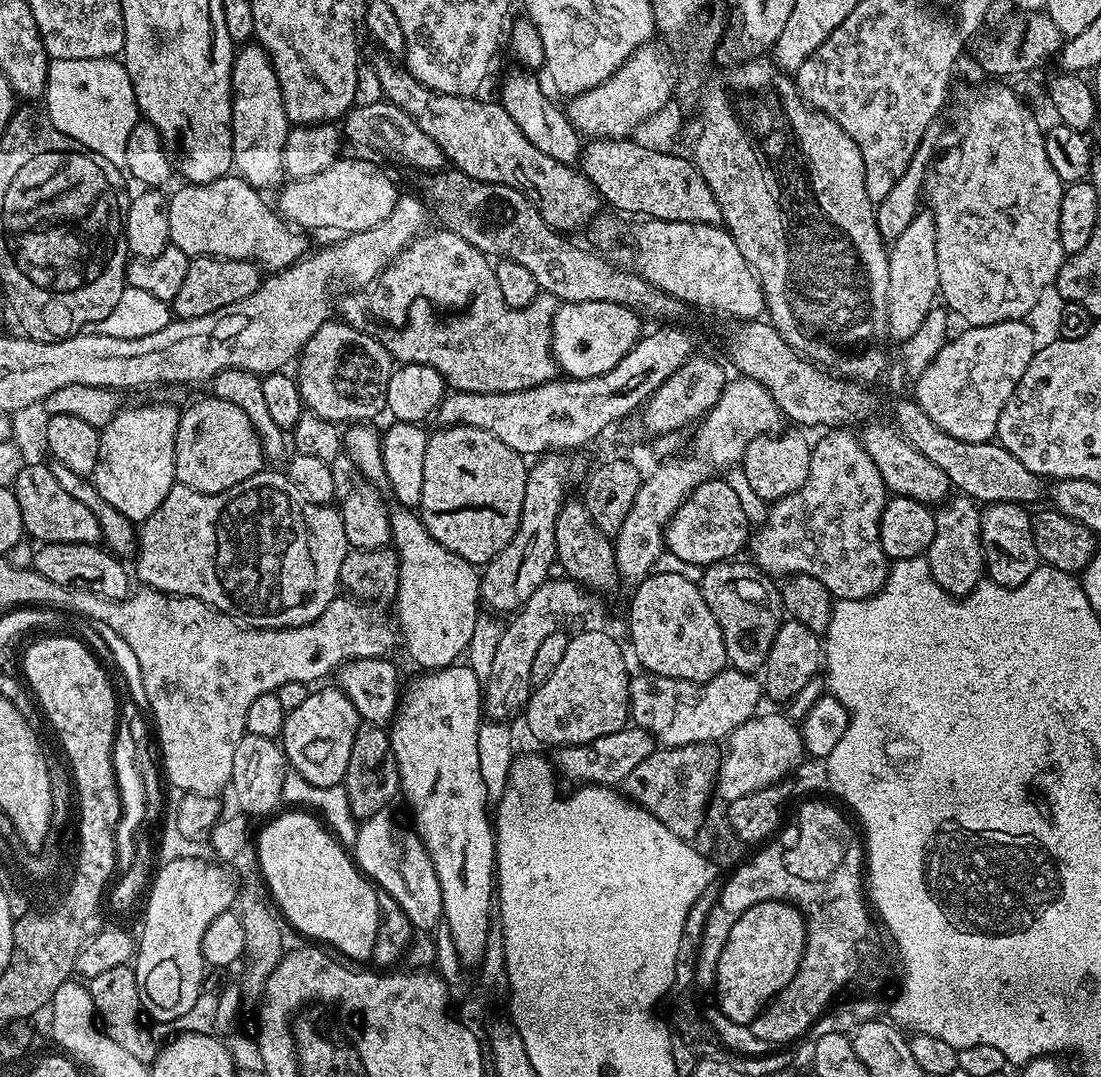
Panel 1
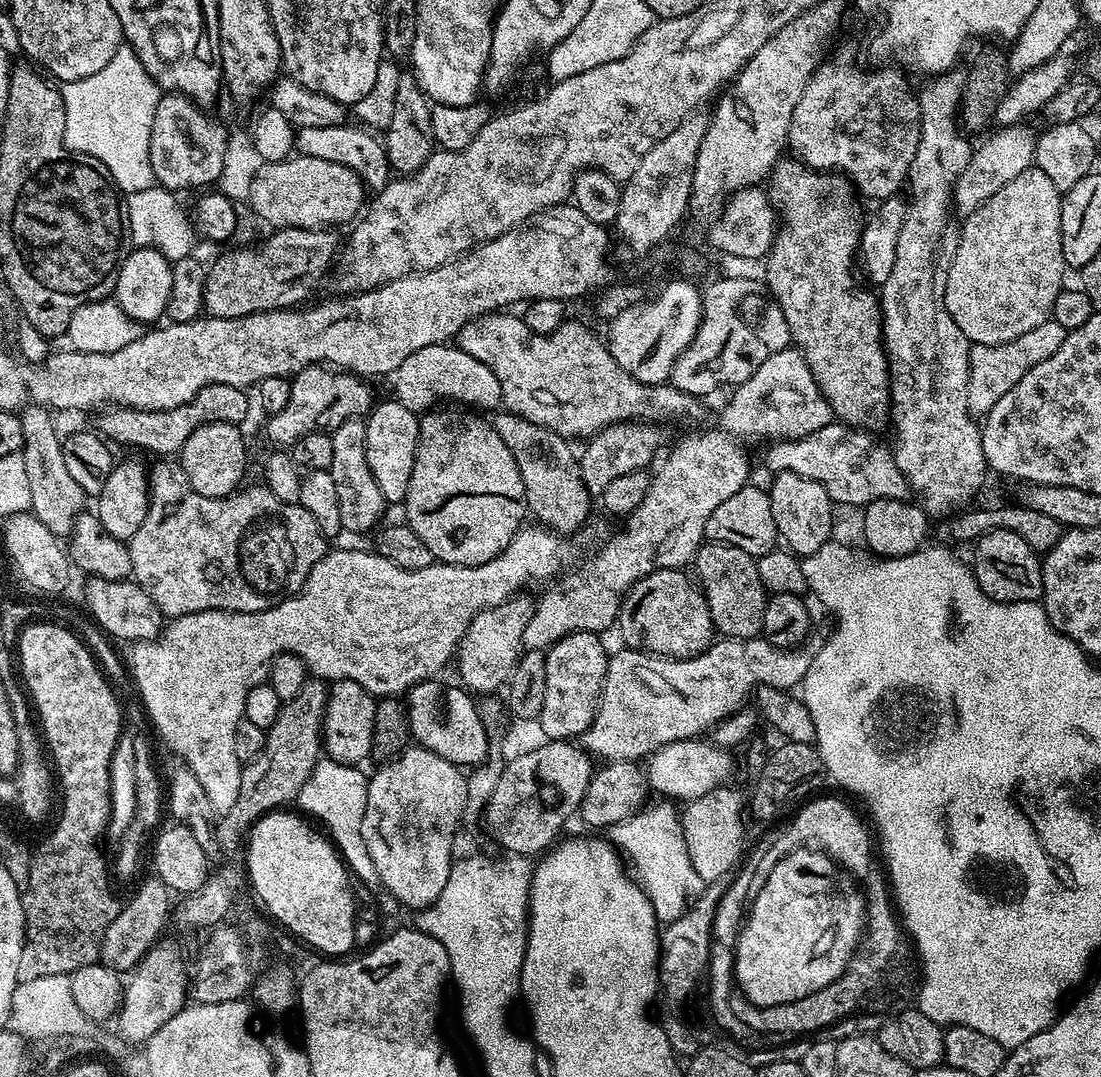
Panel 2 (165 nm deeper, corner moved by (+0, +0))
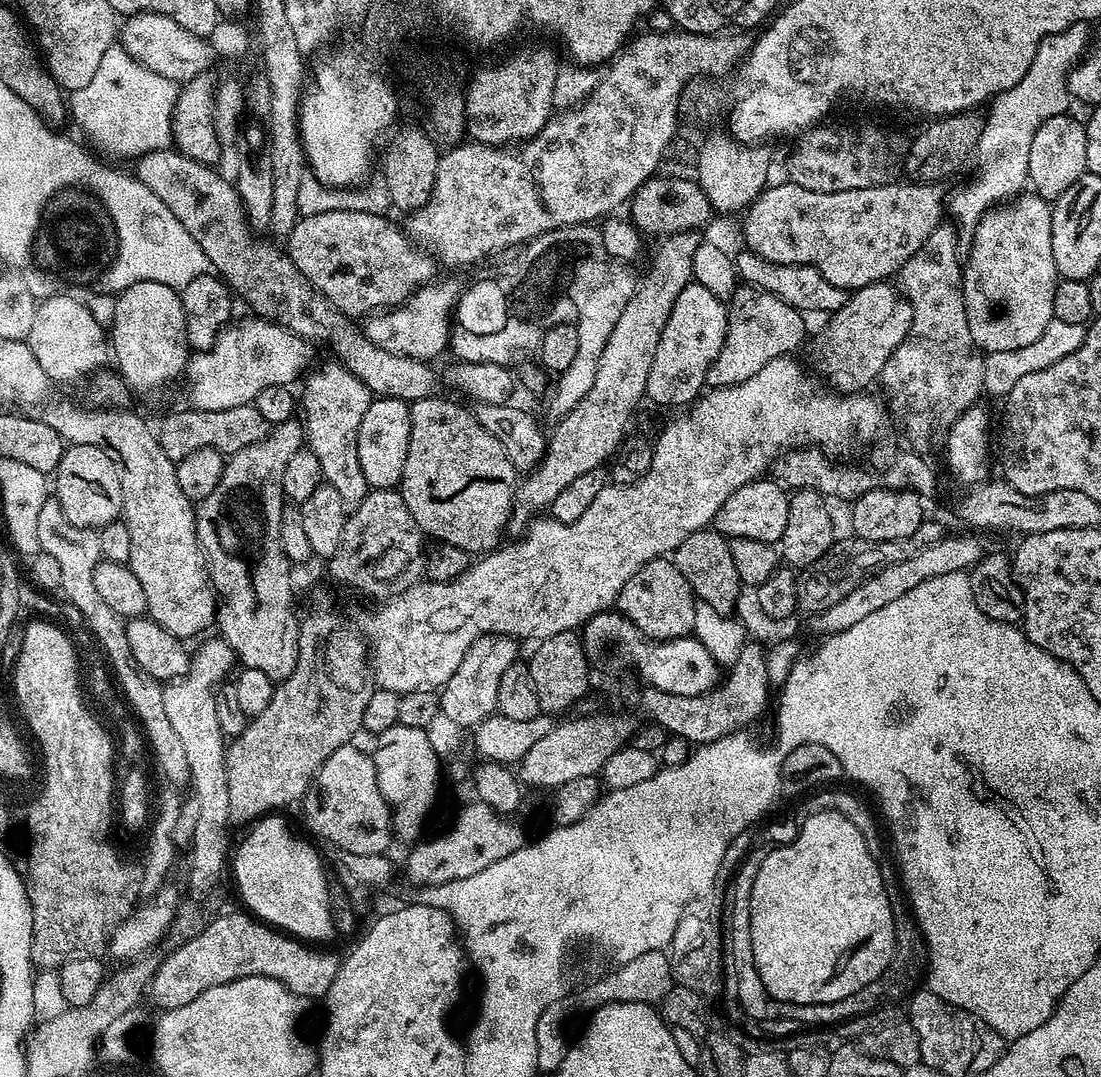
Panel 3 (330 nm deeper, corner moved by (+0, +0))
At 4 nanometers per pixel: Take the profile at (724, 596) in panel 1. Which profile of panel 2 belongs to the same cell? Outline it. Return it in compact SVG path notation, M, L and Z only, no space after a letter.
M708 540L696 552L692 566L701 580L700 588L715 631L725 639L755 639L763 631L768 597L758 578L755 557L729 544Z

